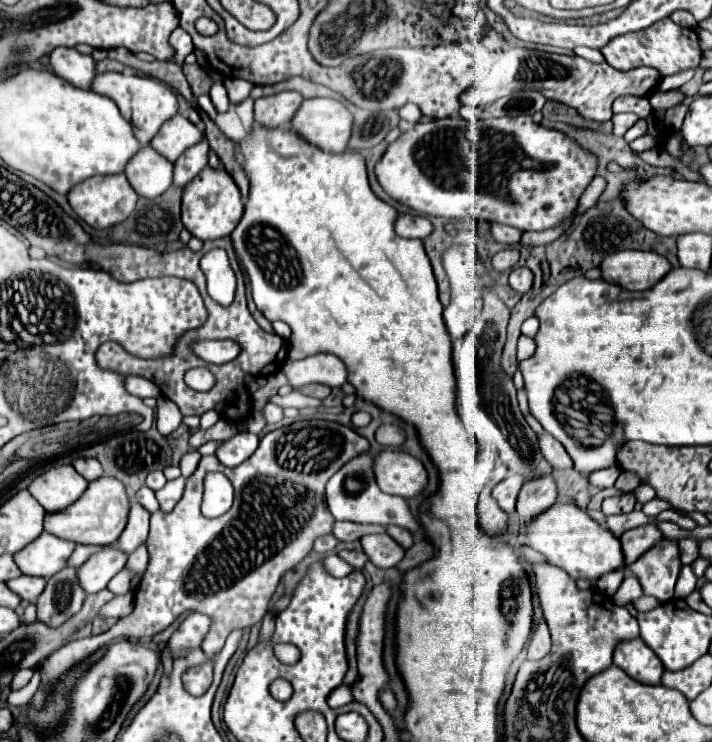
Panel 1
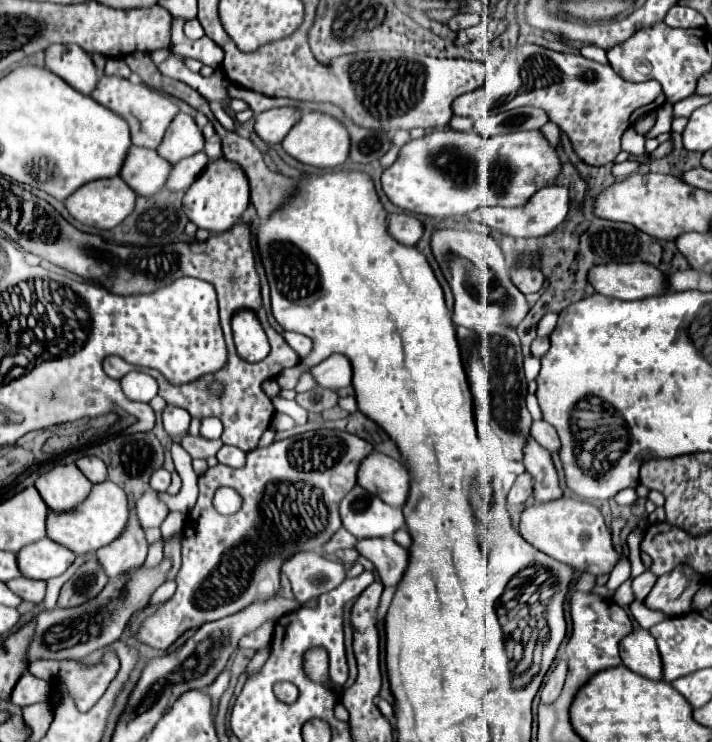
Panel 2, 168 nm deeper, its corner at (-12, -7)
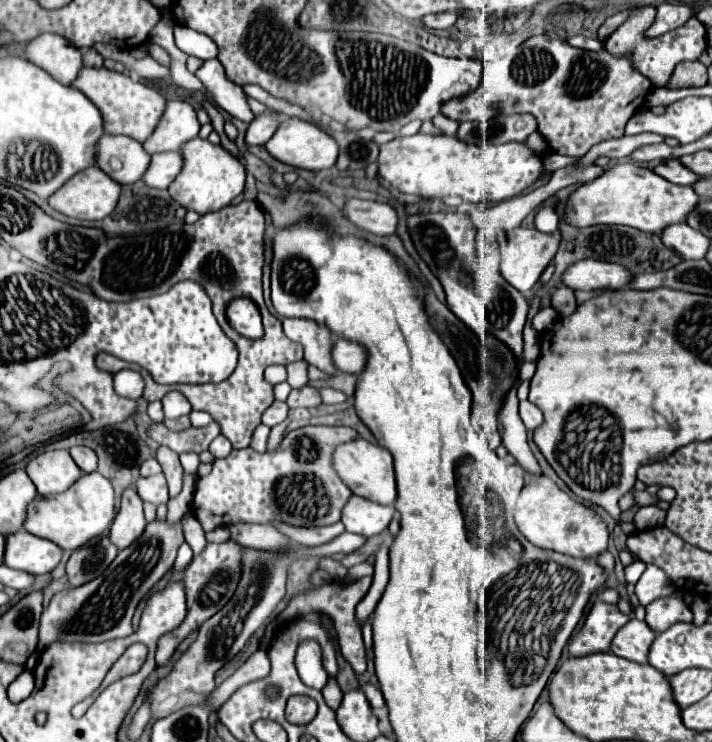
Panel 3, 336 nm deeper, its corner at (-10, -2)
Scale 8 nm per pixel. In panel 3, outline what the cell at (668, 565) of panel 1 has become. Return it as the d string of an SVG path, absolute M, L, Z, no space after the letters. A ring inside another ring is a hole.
M674 590L670 596L656 598L646 606L646 624L654 632L662 632L674 622L692 622L692 612L684 602L684 592Z

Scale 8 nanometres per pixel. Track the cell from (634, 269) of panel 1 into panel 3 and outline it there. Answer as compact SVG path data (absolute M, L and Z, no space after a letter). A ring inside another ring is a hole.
M580 260L564 272L564 284L572 290L622 290L628 288L634 274L622 264L604 260Z

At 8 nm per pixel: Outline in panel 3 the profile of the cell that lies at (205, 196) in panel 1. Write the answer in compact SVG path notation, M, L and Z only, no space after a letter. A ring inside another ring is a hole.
M194 138L186 146L182 146L182 154L184 154L182 174L178 174L178 178L170 184L168 190L170 196L186 210L194 210L200 216L208 212L218 212L230 206L230 202L244 190L246 170L242 162L230 152L226 152L222 146L210 144L208 140L202 138Z

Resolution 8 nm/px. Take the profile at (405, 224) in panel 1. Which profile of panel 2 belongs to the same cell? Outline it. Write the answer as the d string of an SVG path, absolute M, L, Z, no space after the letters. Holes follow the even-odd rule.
M388 213L388 233L402 245L416 245L422 237L422 223L406 213Z

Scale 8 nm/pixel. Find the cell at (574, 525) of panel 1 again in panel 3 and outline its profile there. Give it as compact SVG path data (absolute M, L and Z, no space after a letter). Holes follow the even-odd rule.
M540 476L522 488L514 508L514 520L518 530L528 530L524 534L534 546L562 552L566 556L598 558L608 548L608 528L598 512L572 500L546 476Z

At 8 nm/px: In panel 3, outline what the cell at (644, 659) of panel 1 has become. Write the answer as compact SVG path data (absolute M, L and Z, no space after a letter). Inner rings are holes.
M632 618L626 626L622 626L622 630L618 630L610 650L620 658L646 664L654 636L654 630L646 622Z

